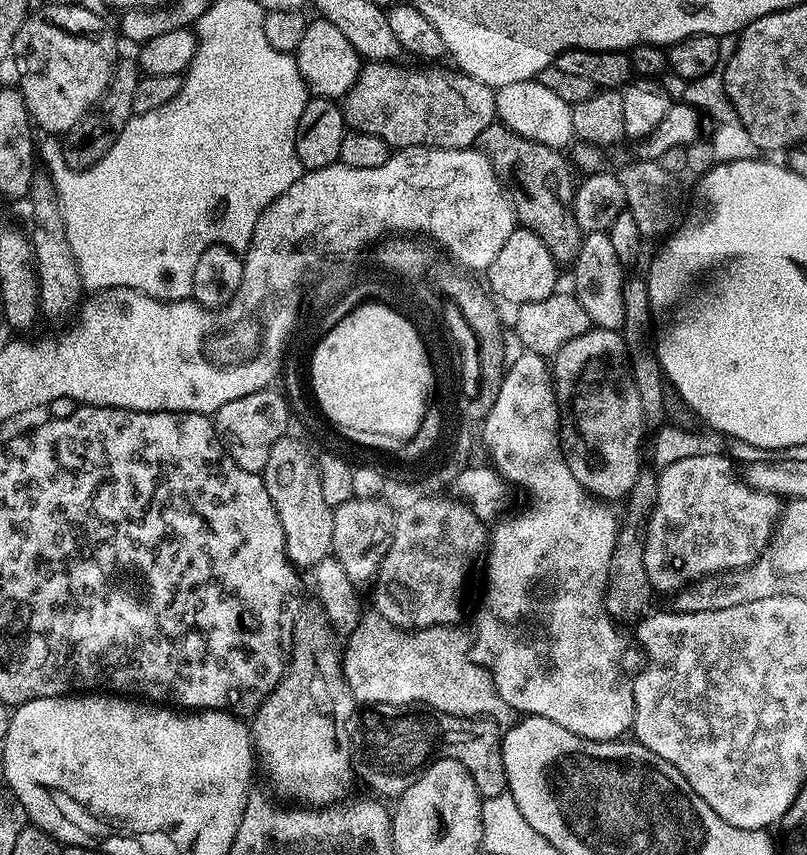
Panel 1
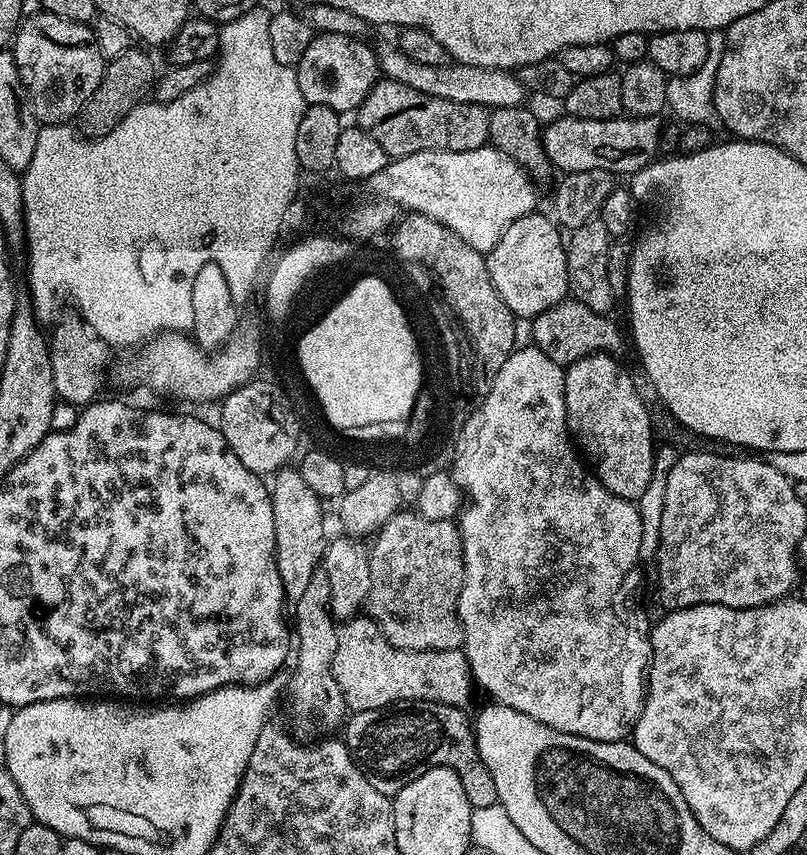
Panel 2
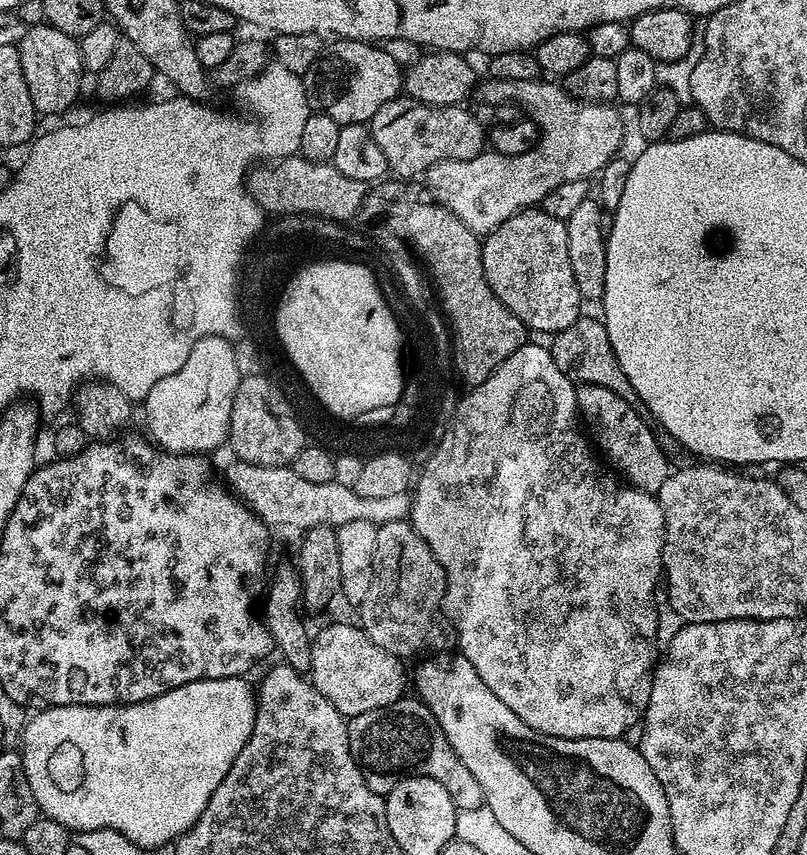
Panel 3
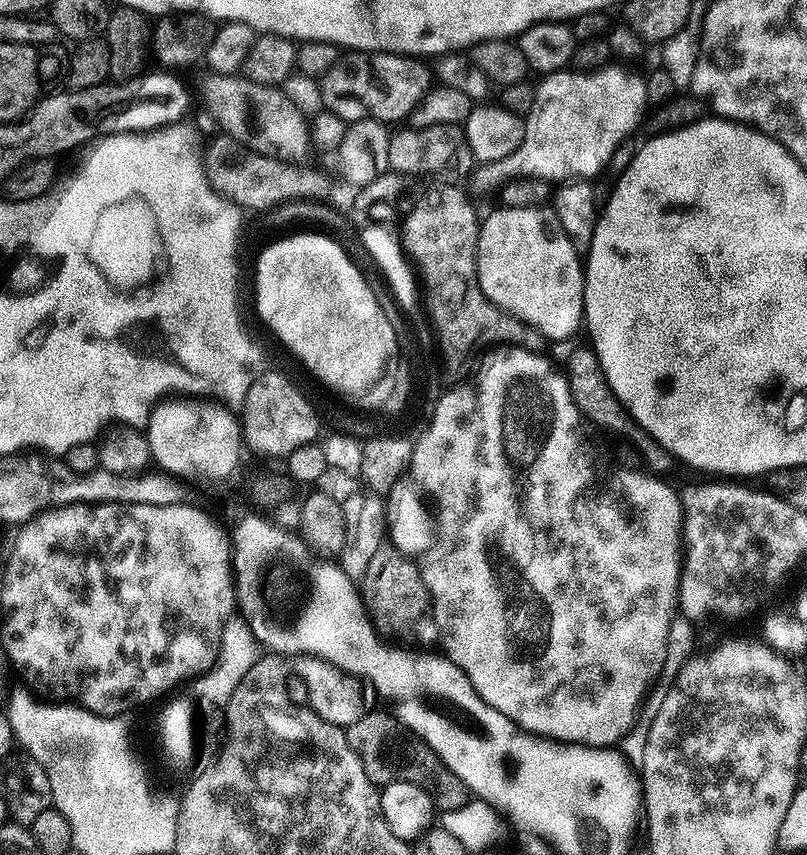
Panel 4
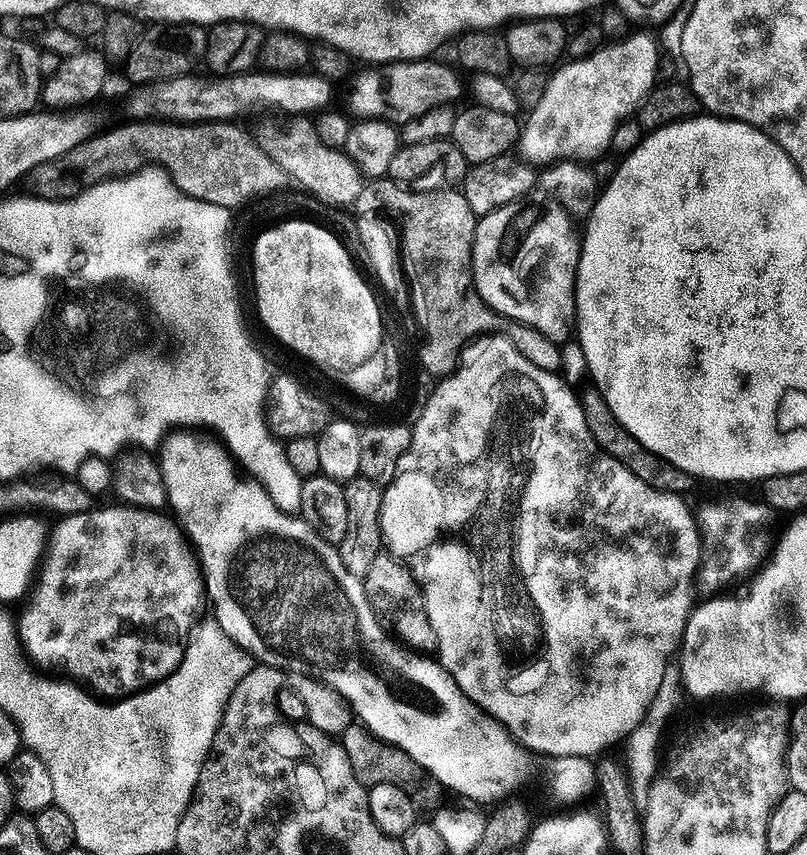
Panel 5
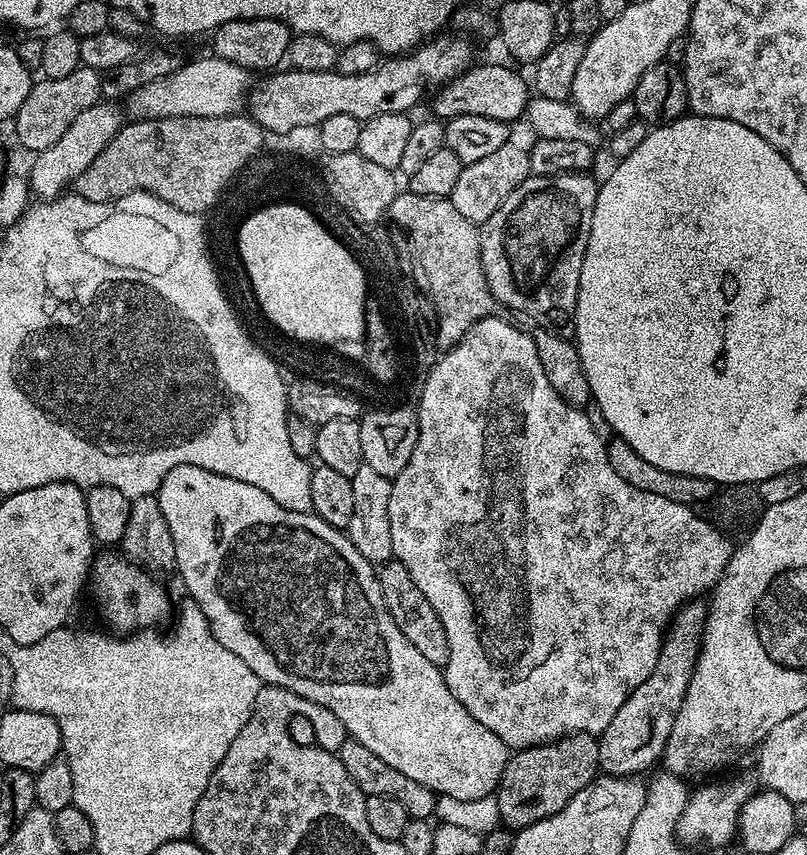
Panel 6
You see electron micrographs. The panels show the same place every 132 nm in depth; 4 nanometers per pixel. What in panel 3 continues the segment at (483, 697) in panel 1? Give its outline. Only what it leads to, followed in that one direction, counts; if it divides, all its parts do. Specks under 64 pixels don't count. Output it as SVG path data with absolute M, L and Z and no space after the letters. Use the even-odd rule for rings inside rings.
M328 624L320 633L312 636L311 682L345 718L366 714L370 710L378 710L398 702L405 695L404 687L407 684L409 687L410 684L409 673L408 676L404 673L405 661L399 656L386 654L382 646L374 646L363 628L352 624Z

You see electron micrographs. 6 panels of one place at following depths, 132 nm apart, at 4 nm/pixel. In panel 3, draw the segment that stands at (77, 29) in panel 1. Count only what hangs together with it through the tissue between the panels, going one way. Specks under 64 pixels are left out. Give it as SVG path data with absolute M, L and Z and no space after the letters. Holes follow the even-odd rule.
M39 22L25 31L19 42L22 58L22 74L26 74L26 86L30 86L30 102L34 102L41 117L56 116L64 112L80 96L80 79L86 76L77 37L62 34L47 22Z

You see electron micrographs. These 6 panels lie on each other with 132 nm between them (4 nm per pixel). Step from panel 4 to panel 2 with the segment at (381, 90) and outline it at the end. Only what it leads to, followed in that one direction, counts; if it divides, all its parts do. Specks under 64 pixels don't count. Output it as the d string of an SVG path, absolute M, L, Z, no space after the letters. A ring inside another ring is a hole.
M336 33L313 35L306 54L302 54L300 61L294 65L298 90L302 90L305 105L330 106L330 110L341 114L355 113L382 76L377 53L370 44L363 39Z

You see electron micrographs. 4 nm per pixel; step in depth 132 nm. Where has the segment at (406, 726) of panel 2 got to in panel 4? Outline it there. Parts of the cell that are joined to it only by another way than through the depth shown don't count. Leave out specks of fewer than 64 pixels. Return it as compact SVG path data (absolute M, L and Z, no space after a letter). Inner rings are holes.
M365 711L358 722L347 725L348 740L354 746L366 774L377 786L390 782L414 782L432 795L441 813L459 810L470 801L467 785L454 770L445 766L442 758L430 745L418 736L413 736L391 711Z

